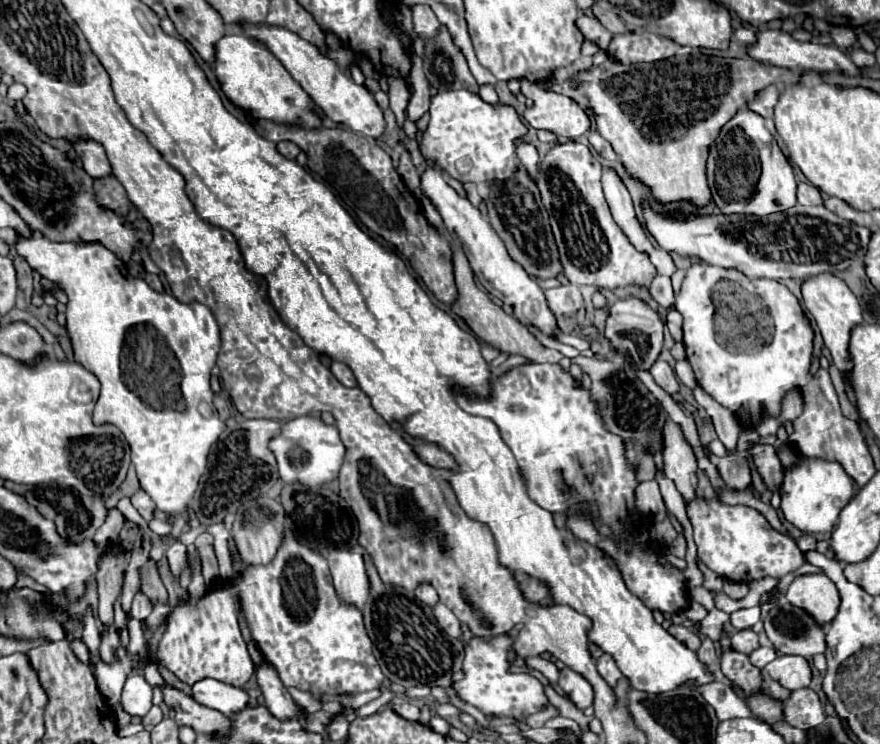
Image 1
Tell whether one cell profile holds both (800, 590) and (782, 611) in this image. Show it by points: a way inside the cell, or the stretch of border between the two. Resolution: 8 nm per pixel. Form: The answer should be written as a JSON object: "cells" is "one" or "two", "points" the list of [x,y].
{"cells":"two","points":[[785,595],[786,599],[792,605],[804,608],[806,611],[808,611],[808,613],[813,614],[814,619],[818,622],[818,625],[826,627]]}

